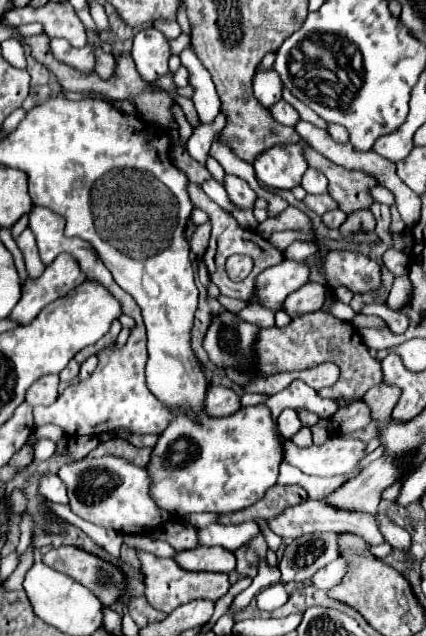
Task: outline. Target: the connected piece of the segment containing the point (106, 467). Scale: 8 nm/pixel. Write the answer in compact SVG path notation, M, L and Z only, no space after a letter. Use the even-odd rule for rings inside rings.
M78 458L62 464L58 476L66 484L72 512L96 526L112 528L120 534L148 534L172 520L172 516L160 510L148 496L148 472L126 458Z

